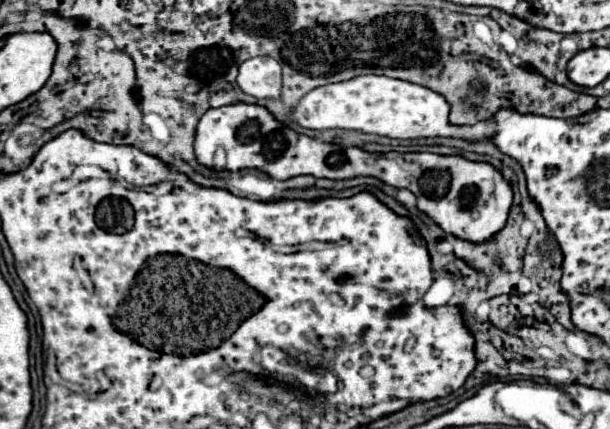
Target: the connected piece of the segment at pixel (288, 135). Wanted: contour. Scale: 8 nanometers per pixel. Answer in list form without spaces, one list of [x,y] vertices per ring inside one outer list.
[[[231,104],[211,108],[203,114],[195,136],[197,162],[213,168],[217,148],[225,150],[225,170],[229,172],[257,168],[275,180],[287,180],[301,174],[329,180],[373,176],[393,188],[407,188],[417,196],[417,208],[421,212],[425,212],[447,234],[467,242],[487,242],[503,230],[513,202],[511,186],[491,164],[429,152],[371,154],[361,148],[341,148],[335,144],[315,142],[313,138],[283,126],[259,104]]]

